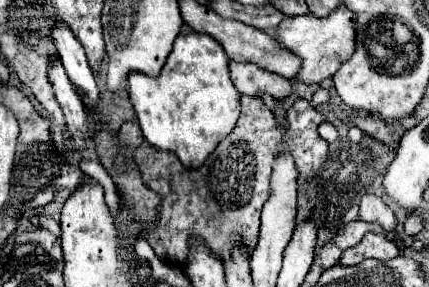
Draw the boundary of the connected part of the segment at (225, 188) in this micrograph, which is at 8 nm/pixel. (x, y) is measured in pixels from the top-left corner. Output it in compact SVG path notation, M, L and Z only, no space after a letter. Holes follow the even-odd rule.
M241 97L241 117L235 129L217 145L209 159L195 171L185 171L181 163L169 151L159 151L151 147L137 123L123 123L117 139L121 149L129 149L133 165L139 169L143 183L155 191L161 199L157 211L157 223L153 233L143 237L153 247L159 259L185 267L189 255L189 241L193 237L203 239L203 243L217 255L223 263L229 261L231 251L239 245L241 251L251 257L257 247L259 237L259 215L261 207L269 199L269 181L273 173L273 161L281 153L289 153L295 159L299 171L299 197L297 209L309 203L307 185L313 177L319 177L321 167L331 157L327 141L317 133L317 127L325 123L325 115L317 111L307 99L295 99L293 107L285 115L287 127L277 123L277 117L265 107L259 97ZM235 237L239 239L235 241Z

